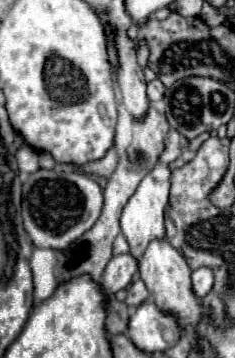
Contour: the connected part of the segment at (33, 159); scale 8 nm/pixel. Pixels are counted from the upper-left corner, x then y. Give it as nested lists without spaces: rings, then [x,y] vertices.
[[[29,145],[19,147],[19,151],[17,151],[17,165],[19,165],[19,171],[23,171],[23,173],[37,171],[39,169],[39,165],[37,165],[37,153]]]

